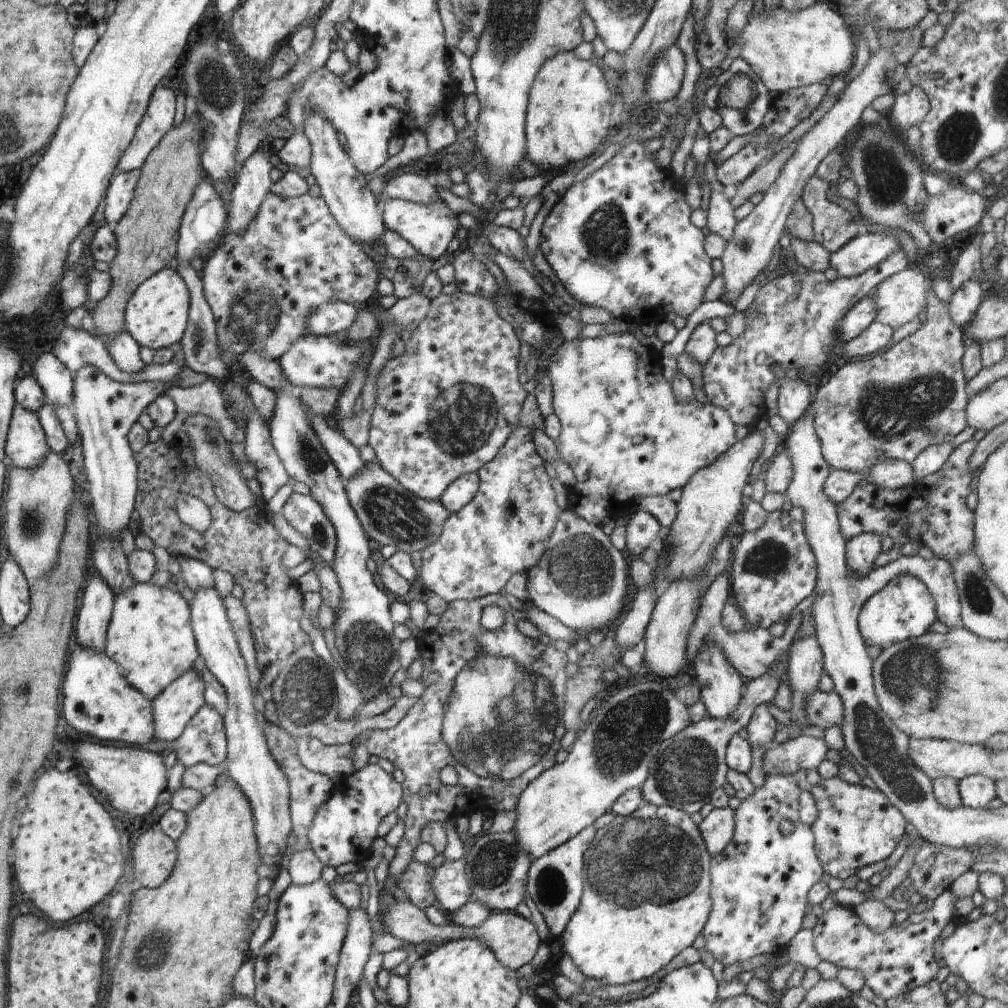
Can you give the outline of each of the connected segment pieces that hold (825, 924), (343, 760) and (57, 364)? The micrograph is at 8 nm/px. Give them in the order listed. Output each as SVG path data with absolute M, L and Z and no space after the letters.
M945 890L931 903L923 905L900 924L893 924L882 934L870 930L854 908L844 905L824 911L816 921L813 930L813 945L821 960L827 960L842 967L854 968L862 972L867 984L876 996L884 1000L902 996L920 985L936 979L938 955L934 951L934 942L941 935L948 921L956 917L955 902L958 899Z
M298 737L295 738L295 741L297 742L297 755L300 762L312 772L329 776L334 784L343 781L355 771L354 761L352 761L354 745L325 745L316 737Z
M51 352L42 354L34 362L33 378L43 389L47 403L68 406L74 400L74 376Z

